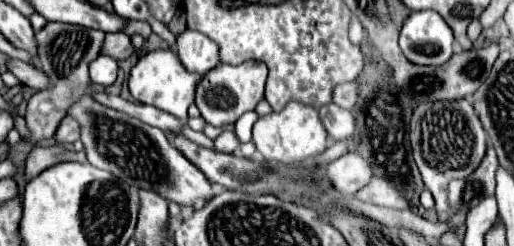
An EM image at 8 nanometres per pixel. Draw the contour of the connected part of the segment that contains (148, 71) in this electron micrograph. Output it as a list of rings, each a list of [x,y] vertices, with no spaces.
[[[154,50],[144,54],[136,66],[130,70],[130,78],[128,78],[128,88],[130,94],[134,96],[134,100],[142,102],[142,104],[150,104],[162,112],[168,112],[180,120],[188,118],[188,106],[194,102],[194,92],[196,92],[196,84],[202,76],[188,72],[182,62],[178,60],[178,56],[170,50]]]

